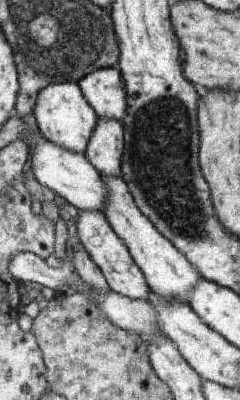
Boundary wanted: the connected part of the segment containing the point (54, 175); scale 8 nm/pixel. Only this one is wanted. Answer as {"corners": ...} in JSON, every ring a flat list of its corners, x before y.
{"corners":[[26,118,23,139,30,149,32,173,36,181,43,187,52,190,65,198,79,211,103,212,108,197,108,186,104,177,99,174,88,161,85,154,74,153,57,144,50,143,37,131,34,121]]}

